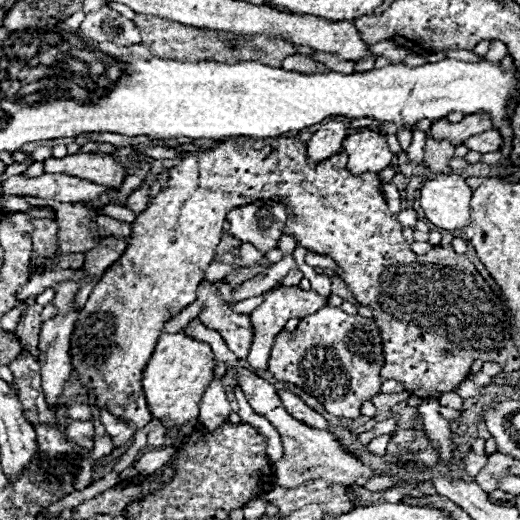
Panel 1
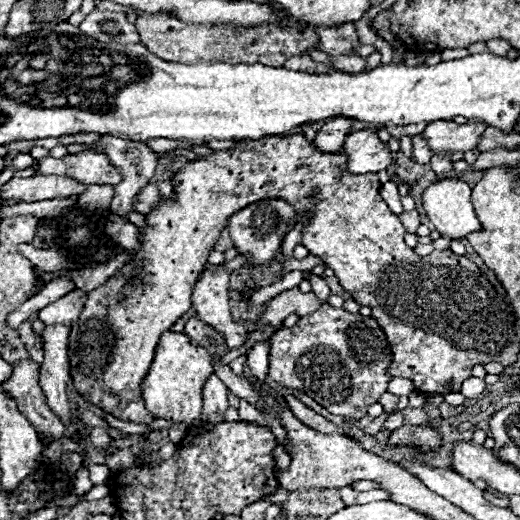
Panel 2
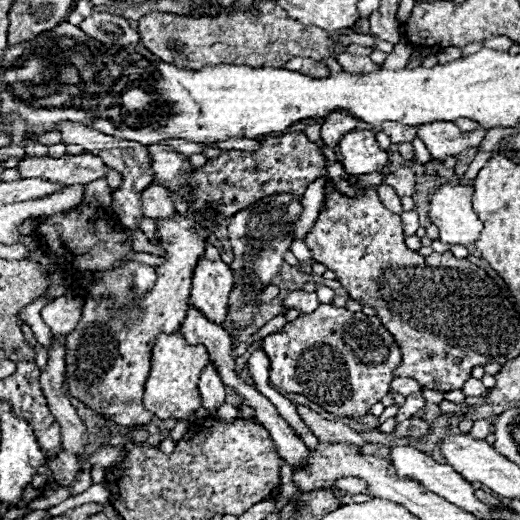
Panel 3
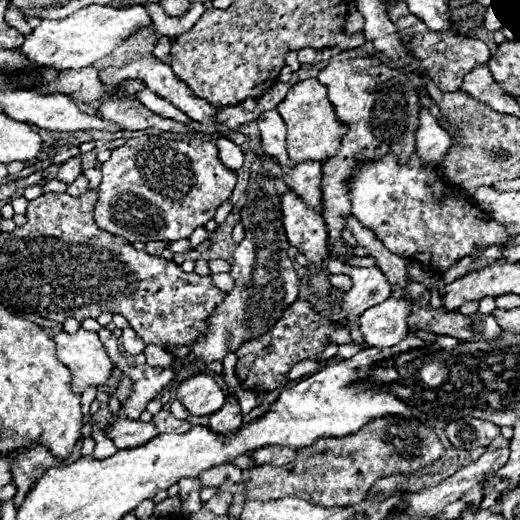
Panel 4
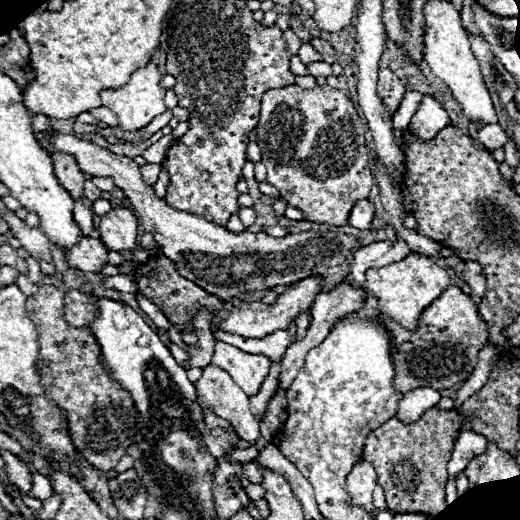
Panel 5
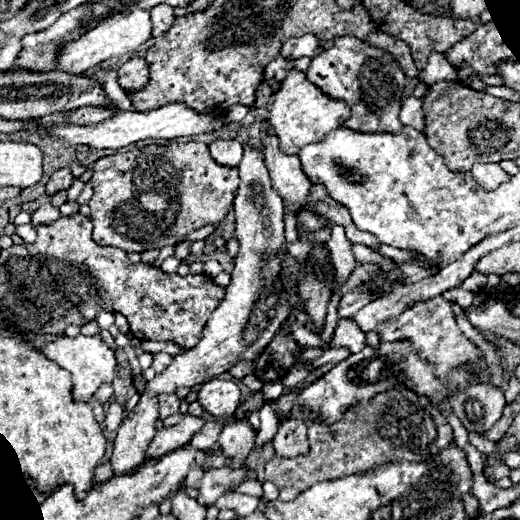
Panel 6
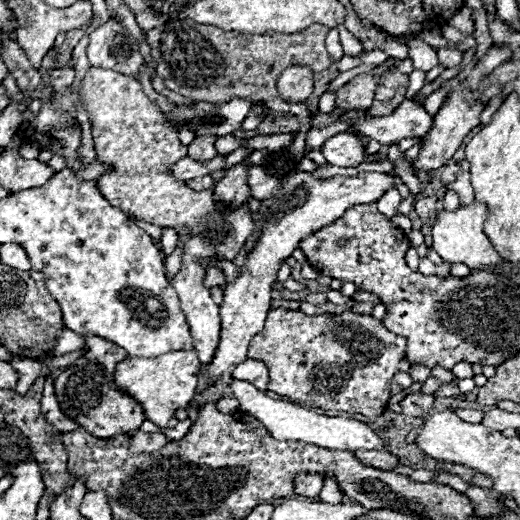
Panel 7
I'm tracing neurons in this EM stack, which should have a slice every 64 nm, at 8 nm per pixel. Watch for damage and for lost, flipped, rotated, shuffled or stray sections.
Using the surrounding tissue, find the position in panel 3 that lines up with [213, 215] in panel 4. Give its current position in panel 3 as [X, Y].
[291, 317]

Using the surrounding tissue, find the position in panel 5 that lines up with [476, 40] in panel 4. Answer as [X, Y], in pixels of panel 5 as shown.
[513, 435]

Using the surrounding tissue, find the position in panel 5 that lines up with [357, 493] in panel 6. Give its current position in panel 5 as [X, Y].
[38, 379]

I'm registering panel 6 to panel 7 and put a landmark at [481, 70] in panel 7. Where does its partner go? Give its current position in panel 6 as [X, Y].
[126, 519]

